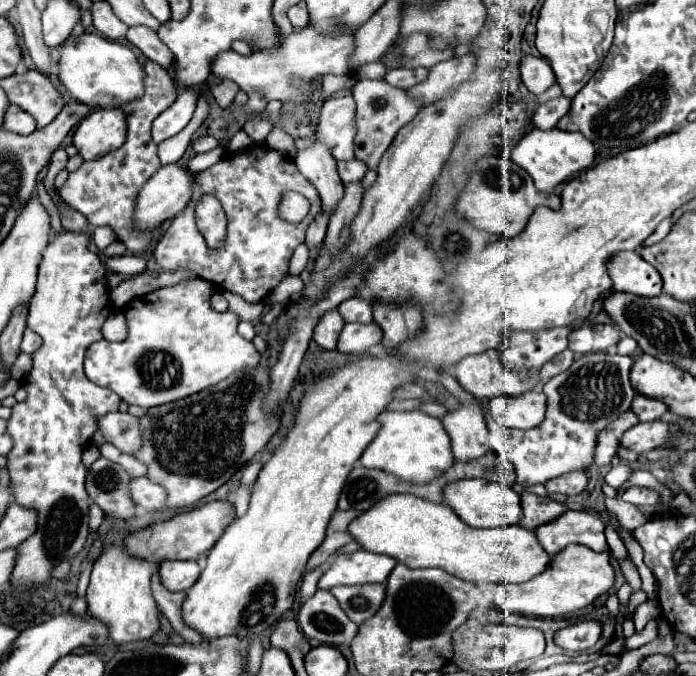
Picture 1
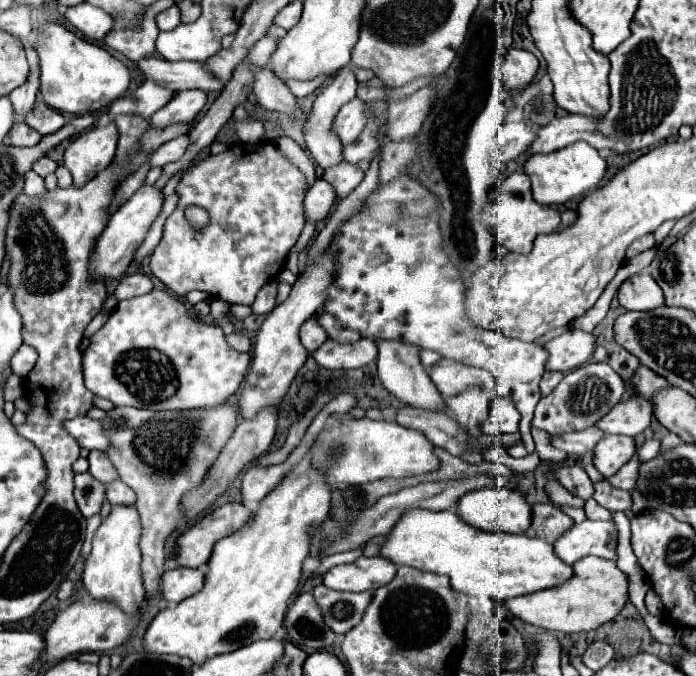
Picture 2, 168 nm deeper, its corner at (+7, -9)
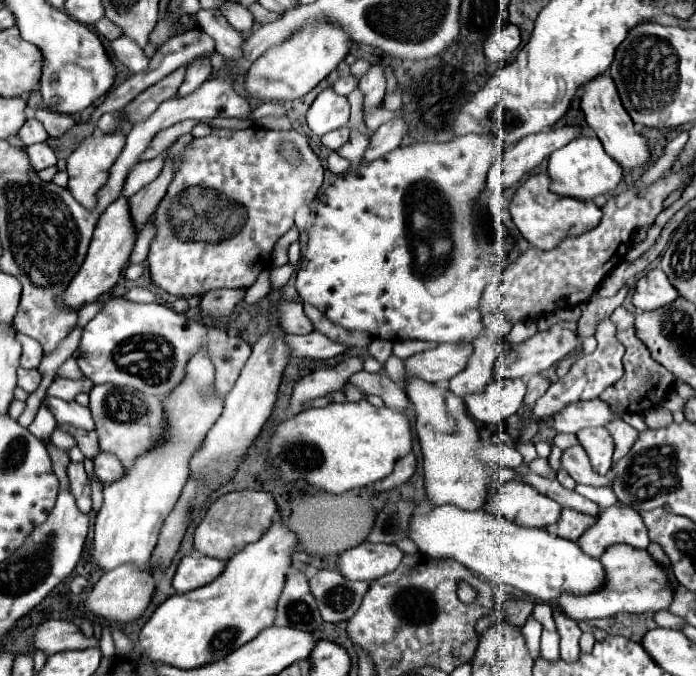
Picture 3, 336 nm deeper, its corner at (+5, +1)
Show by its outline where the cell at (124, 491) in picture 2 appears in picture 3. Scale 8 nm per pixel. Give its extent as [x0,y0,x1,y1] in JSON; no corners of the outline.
[94,453,126,483]

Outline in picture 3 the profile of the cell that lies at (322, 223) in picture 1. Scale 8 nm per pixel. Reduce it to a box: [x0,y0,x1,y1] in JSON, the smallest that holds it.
[328,153,350,175]

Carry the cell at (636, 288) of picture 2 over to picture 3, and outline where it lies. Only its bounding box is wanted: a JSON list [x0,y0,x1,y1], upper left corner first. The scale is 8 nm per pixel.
[632,269,678,311]

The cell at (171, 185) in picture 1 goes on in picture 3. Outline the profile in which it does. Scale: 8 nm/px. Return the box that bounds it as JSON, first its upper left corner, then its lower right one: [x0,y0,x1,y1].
[58,197,138,307]

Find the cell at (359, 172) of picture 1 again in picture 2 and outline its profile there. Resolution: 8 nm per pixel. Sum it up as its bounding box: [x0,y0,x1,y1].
[304,67,356,169]

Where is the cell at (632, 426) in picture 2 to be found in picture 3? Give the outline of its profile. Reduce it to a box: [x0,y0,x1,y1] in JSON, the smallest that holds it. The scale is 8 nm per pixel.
[546,398,618,433]

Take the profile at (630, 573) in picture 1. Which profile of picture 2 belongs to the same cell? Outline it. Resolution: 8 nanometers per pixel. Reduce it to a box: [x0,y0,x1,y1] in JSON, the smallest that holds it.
[610,453,640,491]

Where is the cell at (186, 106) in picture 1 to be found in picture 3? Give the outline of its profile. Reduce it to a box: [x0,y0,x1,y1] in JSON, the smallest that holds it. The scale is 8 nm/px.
[178,61,212,97]

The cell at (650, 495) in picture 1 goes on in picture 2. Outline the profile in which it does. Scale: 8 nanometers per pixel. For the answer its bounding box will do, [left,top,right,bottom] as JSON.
[592,479,632,511]

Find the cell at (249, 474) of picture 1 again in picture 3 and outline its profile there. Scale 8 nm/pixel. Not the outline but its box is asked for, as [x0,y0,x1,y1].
[290,357,362,413]

